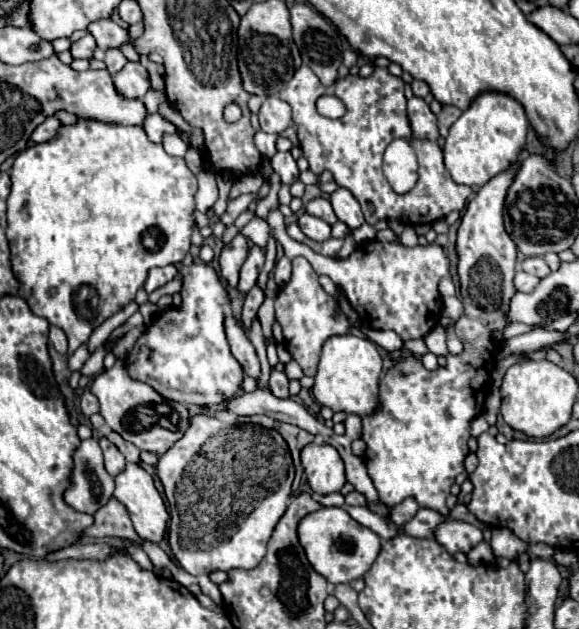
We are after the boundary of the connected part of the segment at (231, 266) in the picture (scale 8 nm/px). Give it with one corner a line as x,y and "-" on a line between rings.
237,232
237,236
223,246
219,256
220,276
231,286
235,288
239,282
239,270
249,254
249,246
245,242
245,236

